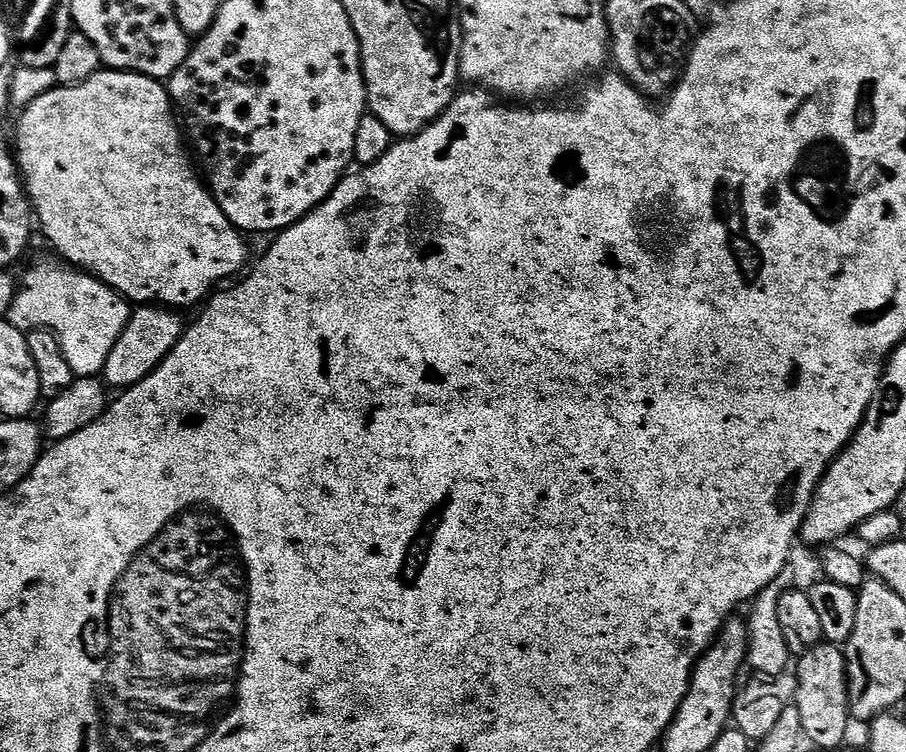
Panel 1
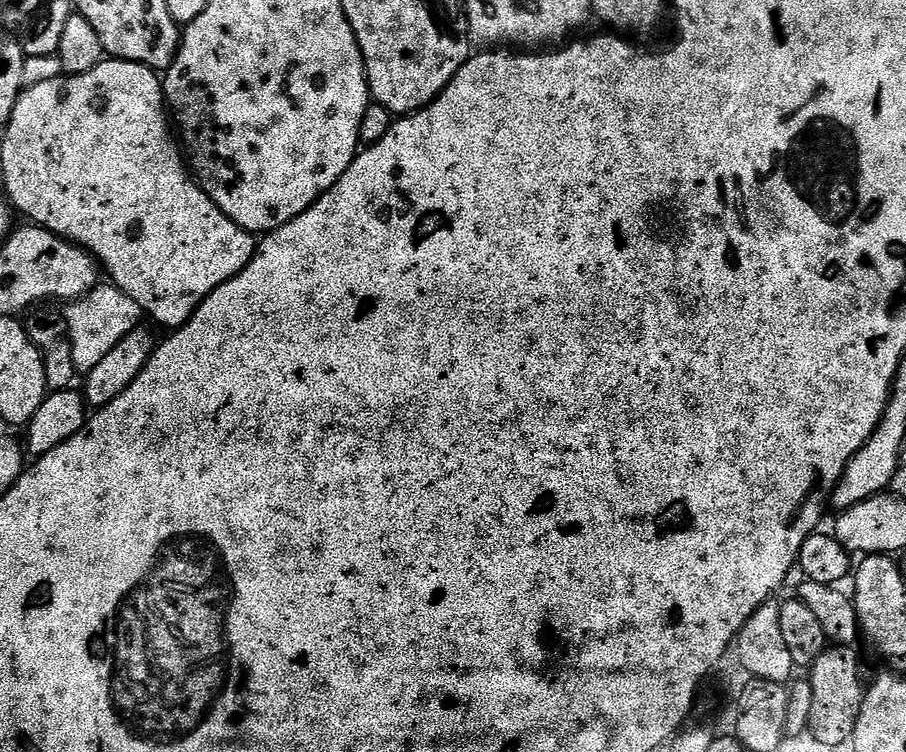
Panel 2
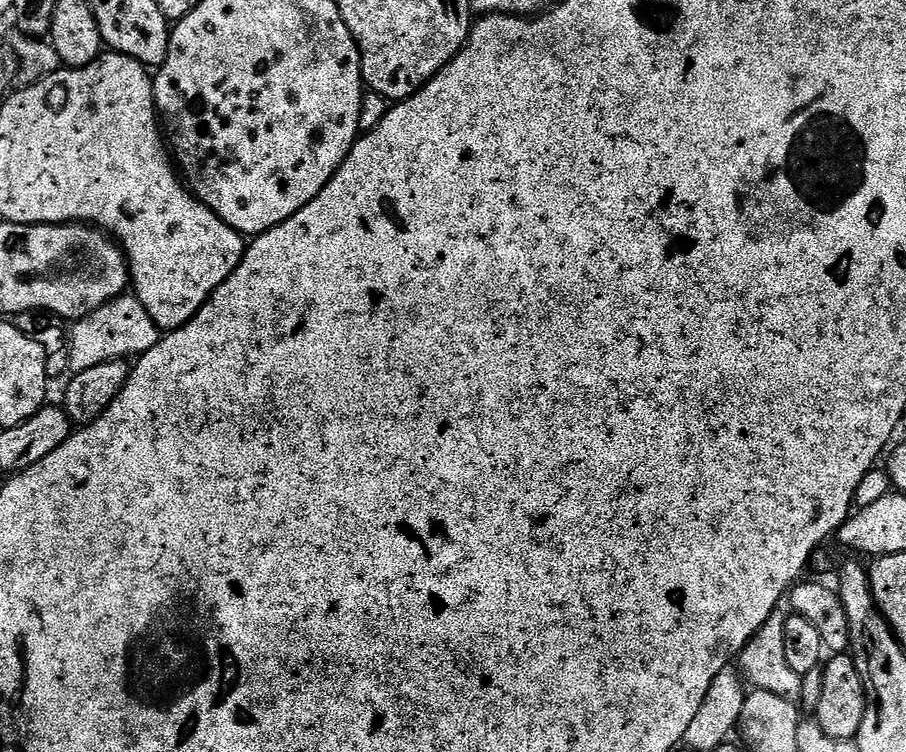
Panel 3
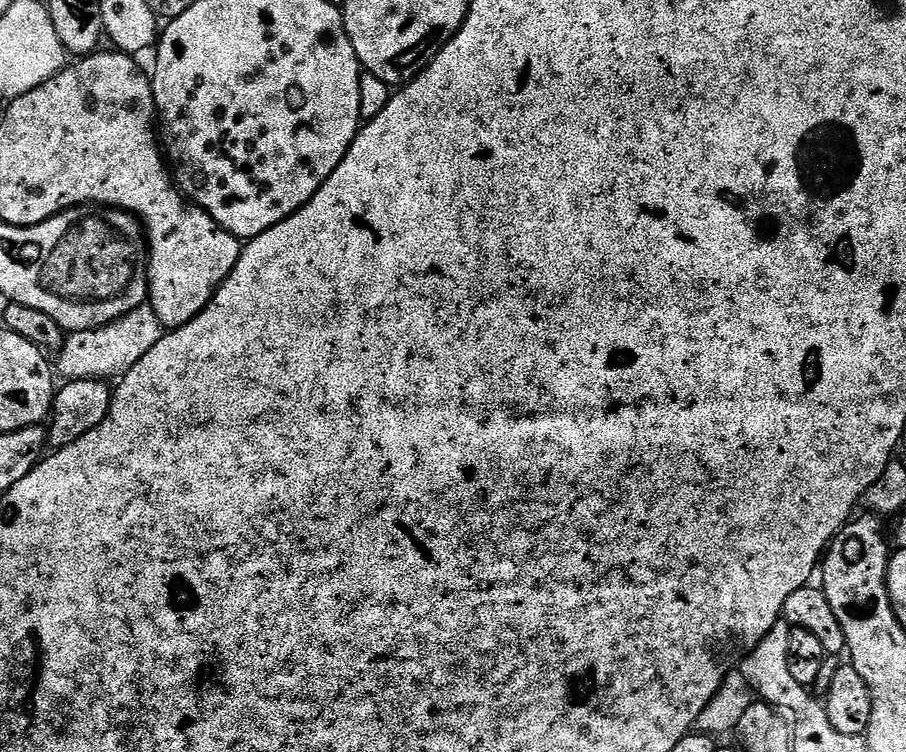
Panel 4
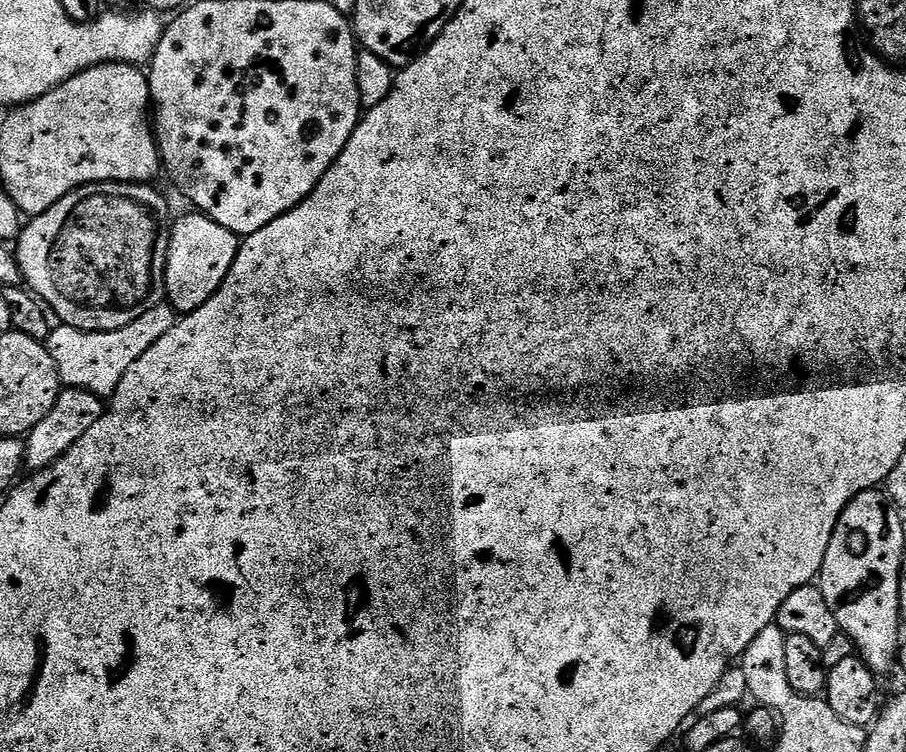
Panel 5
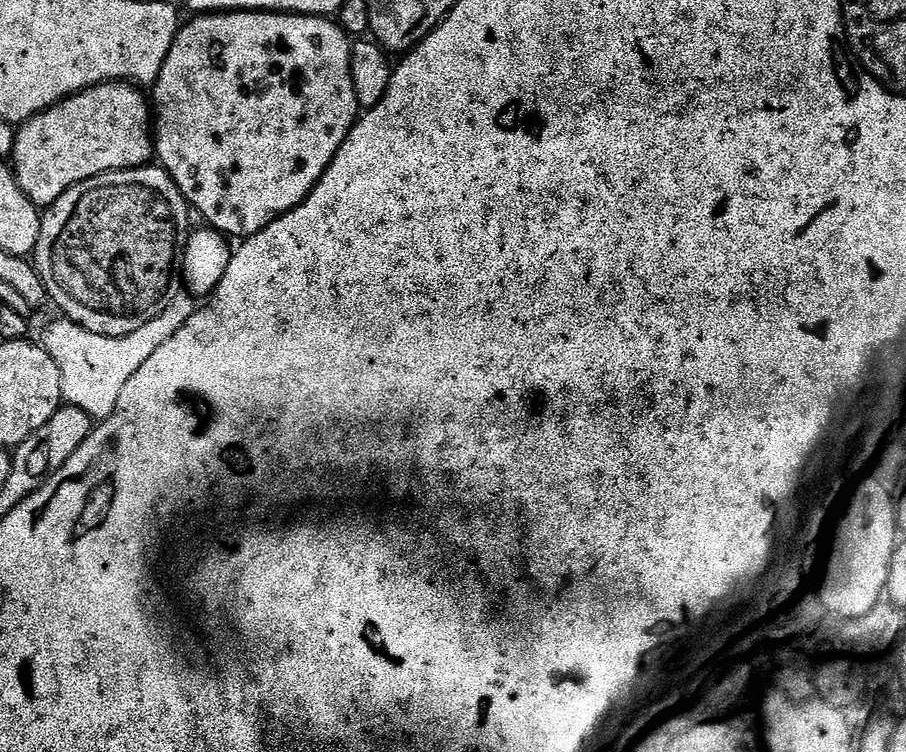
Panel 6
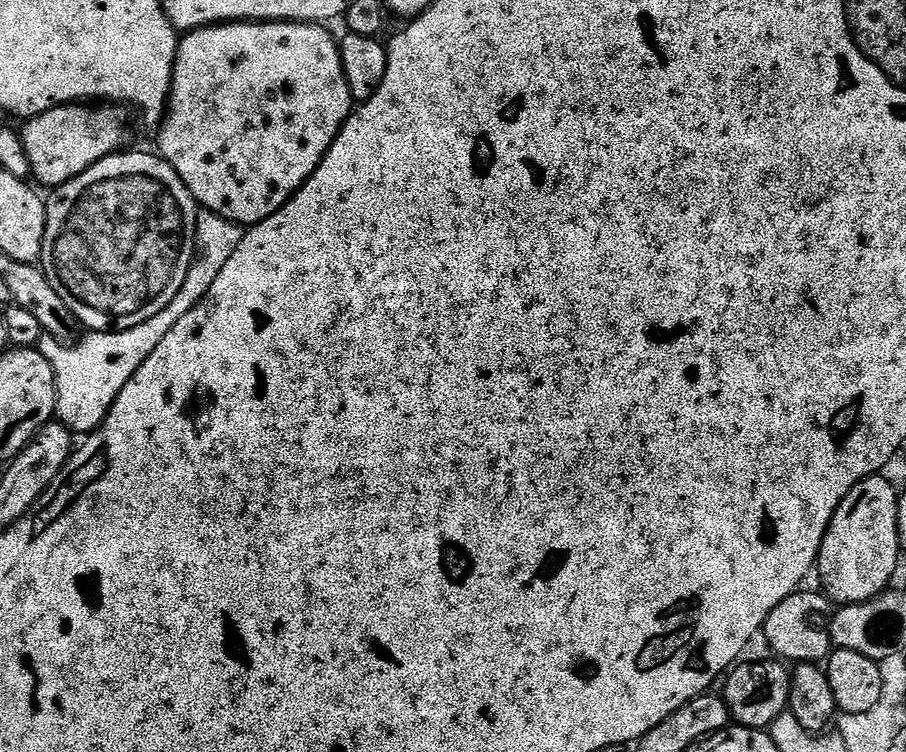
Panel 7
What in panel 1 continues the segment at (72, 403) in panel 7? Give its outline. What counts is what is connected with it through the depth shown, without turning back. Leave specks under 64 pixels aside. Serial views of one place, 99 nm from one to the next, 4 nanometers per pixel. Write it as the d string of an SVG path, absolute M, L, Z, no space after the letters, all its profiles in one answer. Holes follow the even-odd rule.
M40 260L25 274L6 318L25 334L35 328L50 330L58 338L62 354L76 377L99 377L106 366L106 358L110 358L110 350L114 350L114 342L118 342L122 330L126 330L133 305L96 276L56 260Z

